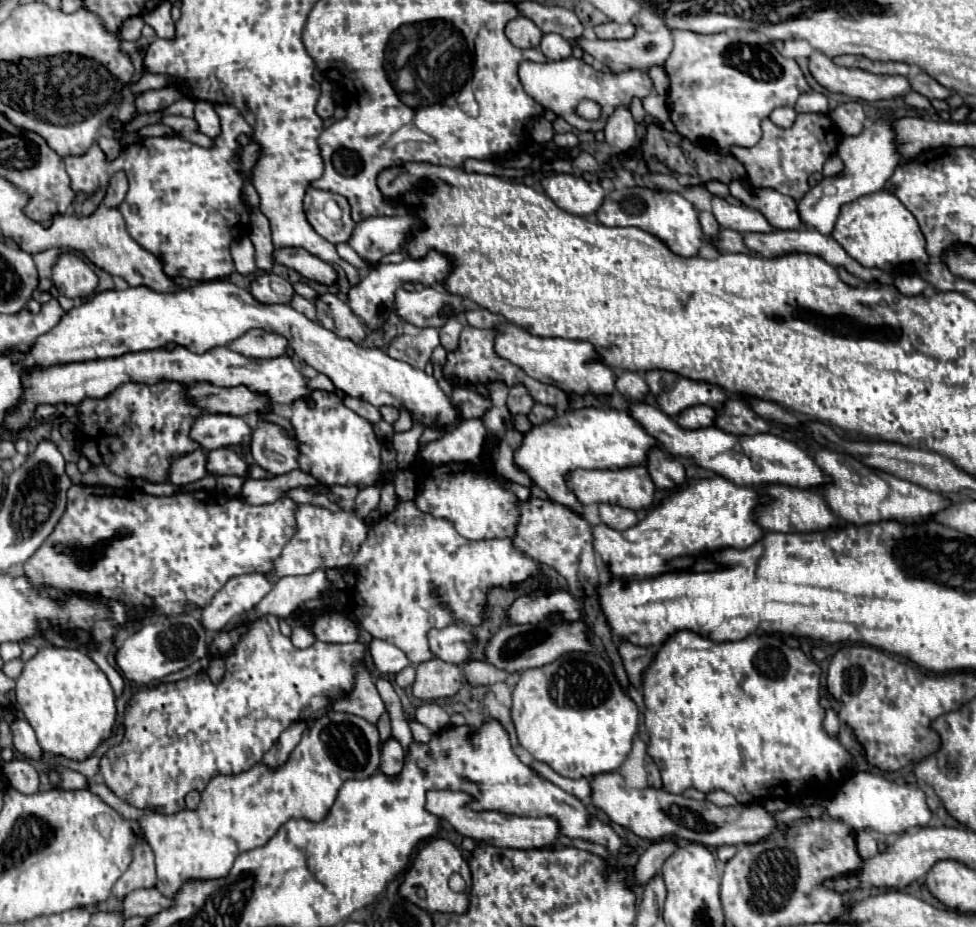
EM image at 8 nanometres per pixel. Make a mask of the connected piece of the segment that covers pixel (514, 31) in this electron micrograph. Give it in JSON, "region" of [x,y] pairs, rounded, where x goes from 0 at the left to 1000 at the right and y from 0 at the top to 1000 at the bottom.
{"region":[[[530,18],[519,25],[517,38],[532,53],[550,53],[554,46],[554,31],[540,18]]]}

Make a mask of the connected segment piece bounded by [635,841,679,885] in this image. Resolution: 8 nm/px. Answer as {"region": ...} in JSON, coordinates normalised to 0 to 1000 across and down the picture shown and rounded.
{"region":[[[673,907],[673,909],[667,909],[667,914],[657,922],[657,927],[655,927],[653,935],[651,935],[653,950],[655,950],[657,955],[661,955],[667,946],[675,944],[681,927],[683,927],[694,914],[696,914],[696,912],[690,909],[690,907]]]}

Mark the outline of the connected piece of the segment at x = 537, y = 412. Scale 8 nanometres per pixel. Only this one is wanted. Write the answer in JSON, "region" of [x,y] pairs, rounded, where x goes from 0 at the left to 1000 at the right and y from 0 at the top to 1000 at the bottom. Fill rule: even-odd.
{"region":[[[548,435],[546,441],[544,441],[544,446],[542,446],[540,450],[542,450],[542,454],[544,454],[546,458],[554,458],[554,456],[558,456],[558,452],[563,454],[563,452],[567,452],[569,448],[571,448],[571,446],[569,446],[567,439],[558,439],[558,437]]]}

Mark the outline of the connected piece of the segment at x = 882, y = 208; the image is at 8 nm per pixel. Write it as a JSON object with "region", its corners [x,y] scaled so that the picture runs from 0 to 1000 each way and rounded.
{"region":[[[907,206],[884,210],[866,219],[851,254],[884,288],[899,288],[917,294],[942,294],[952,282],[952,275],[948,273],[948,258],[938,234],[917,210]]]}

